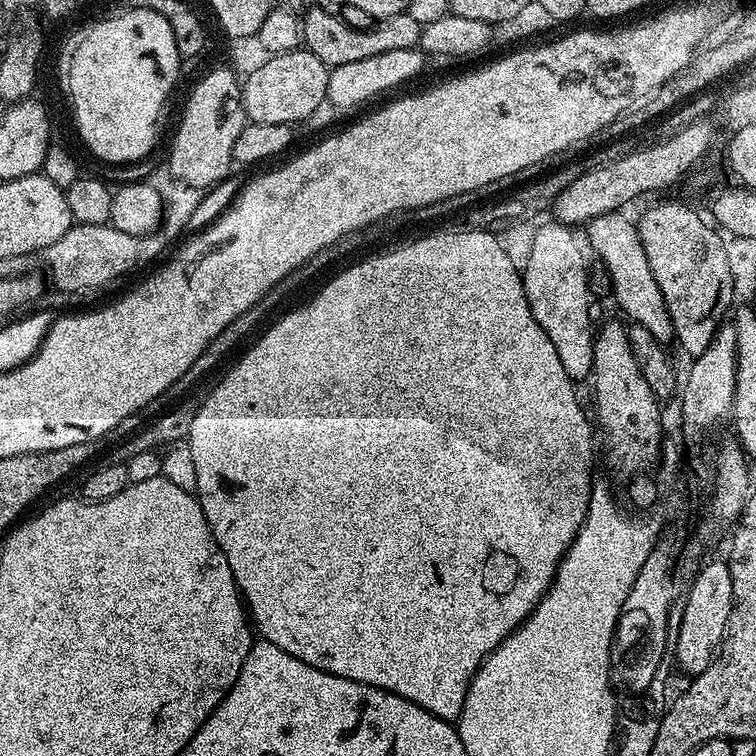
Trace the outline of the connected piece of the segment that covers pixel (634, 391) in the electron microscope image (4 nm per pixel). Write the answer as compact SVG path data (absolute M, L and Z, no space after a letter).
M620 320L606 321L601 328L599 325L598 331L595 333L592 341L594 358L592 359L590 385L592 384L592 392L596 395L594 420L599 431L600 428L604 431L604 460L614 471L621 472L624 476L632 476L635 472L644 472L647 468L661 463L662 437L665 435L666 429L664 429L663 422L660 421L661 401L656 399L654 390L650 390L646 378L642 378L642 370L638 366L638 362L634 362L634 350L628 341L628 328L625 321Z

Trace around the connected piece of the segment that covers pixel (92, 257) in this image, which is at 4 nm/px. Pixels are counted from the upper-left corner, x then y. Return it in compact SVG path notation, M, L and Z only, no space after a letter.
M74 224L70 230L45 249L44 258L48 268L47 275L55 286L64 292L84 292L118 278L140 260L159 252L163 239L156 234L144 237L125 234L111 224L86 226Z

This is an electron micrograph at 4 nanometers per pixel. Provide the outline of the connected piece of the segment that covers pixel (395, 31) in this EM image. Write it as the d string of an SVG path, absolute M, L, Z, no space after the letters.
M312 6L303 13L300 22L300 35L302 44L307 51L314 54L329 69L346 66L346 62L357 62L372 58L392 50L415 49L420 42L420 29L422 27L407 12L400 12L397 16L381 19L377 28L355 28L343 20L343 15L319 6Z

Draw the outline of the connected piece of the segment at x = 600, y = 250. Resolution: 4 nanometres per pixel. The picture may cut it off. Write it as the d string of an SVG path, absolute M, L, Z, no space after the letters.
M623 211L602 214L589 220L587 247L600 255L599 262L611 280L611 295L616 295L616 304L625 312L632 324L642 326L642 330L650 330L659 344L668 346L674 340L674 326L670 322L670 314L666 310L666 302L662 298L662 290L658 290L658 282L654 282L654 274L650 270L650 262L646 262L646 250L642 250L642 238L637 221L632 220Z

